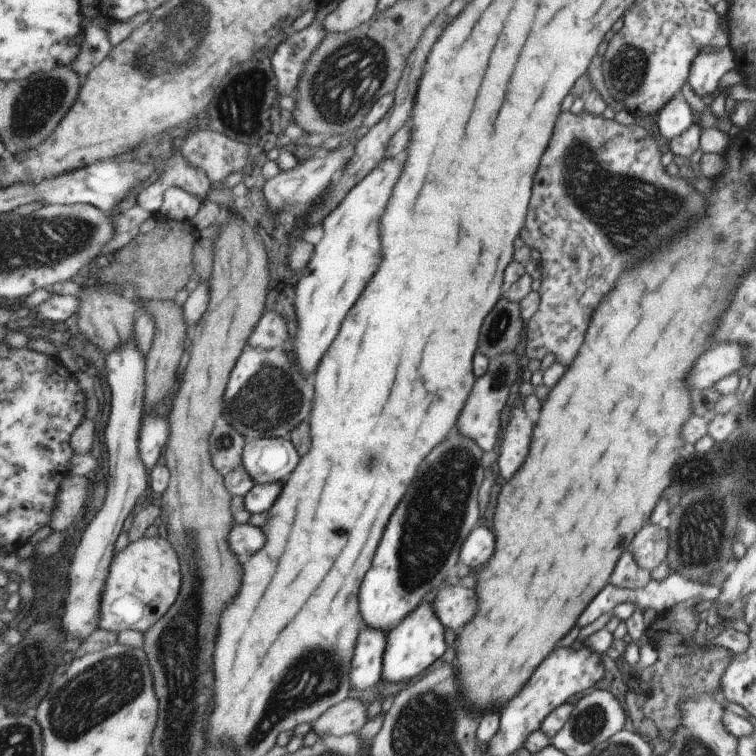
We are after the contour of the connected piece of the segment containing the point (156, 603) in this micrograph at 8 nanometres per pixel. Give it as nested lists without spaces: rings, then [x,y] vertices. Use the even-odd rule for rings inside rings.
[[[159,535],[130,542],[124,552],[117,552],[110,578],[102,596],[100,629],[118,632],[126,630],[148,632],[172,610],[184,589],[183,562],[169,538]]]

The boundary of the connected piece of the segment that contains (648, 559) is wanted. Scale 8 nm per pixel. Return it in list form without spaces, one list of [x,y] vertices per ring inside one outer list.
[[[650,523],[640,530],[636,542],[632,542],[631,552],[638,566],[651,572],[664,561],[668,548],[668,530]]]

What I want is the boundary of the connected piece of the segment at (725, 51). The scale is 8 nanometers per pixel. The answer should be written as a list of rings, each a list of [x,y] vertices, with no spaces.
[[[730,45],[720,48],[720,53],[700,52],[692,62],[691,78],[688,84],[693,92],[708,103],[719,89],[724,74],[736,67],[735,55]]]

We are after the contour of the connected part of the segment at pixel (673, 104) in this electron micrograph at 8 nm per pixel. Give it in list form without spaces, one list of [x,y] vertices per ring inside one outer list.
[[[682,95],[676,96],[657,114],[659,134],[668,141],[674,140],[682,132],[686,132],[694,123],[694,116],[690,106]]]

